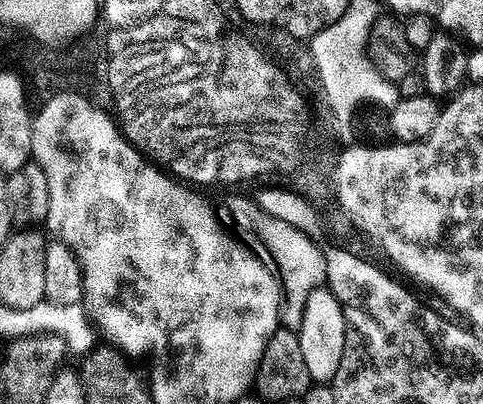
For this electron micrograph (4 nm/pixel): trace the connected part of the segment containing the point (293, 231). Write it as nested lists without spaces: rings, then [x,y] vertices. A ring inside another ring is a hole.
[[[250,197],[232,198],[230,217],[238,224],[239,231],[247,237],[245,240],[252,246],[253,252],[263,259],[268,259],[282,288],[281,324],[287,329],[297,331],[301,327],[301,316],[304,315],[308,295],[314,288],[326,285],[326,255],[323,246],[313,242],[308,235],[291,224],[264,213]]]

